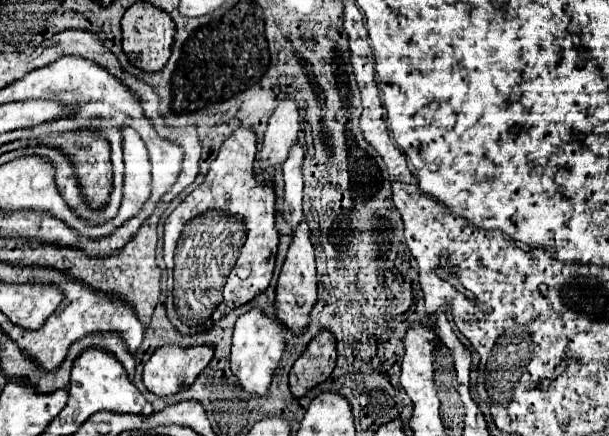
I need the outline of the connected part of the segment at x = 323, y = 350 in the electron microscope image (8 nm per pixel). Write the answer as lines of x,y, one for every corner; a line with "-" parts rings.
320,331
306,347
290,371
290,391
296,399
324,383
336,365
336,339
330,331

